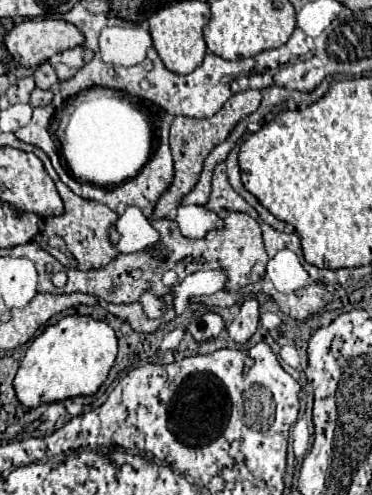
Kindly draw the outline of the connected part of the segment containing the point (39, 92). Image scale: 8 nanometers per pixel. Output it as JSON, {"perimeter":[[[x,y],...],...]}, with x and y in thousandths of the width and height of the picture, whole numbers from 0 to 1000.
{"perimeter":[[[89,180],[89,188],[83,188],[83,212],[89,216],[99,216],[99,212],[126,212],[126,208],[137,208],[137,200],[142,200],[142,184],[116,184],[116,180]]]}

